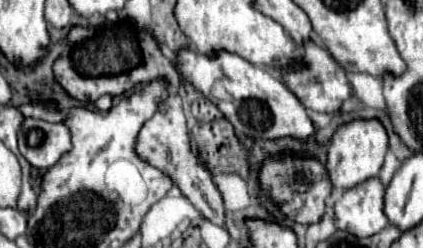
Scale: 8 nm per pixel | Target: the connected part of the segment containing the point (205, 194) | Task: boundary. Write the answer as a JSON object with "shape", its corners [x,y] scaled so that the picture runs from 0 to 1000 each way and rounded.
{"shape":[[[331,133],[331,214],[355,222],[355,335],[369,327],[369,319],[388,319],[397,391],[378,415],[378,448],[364,456],[359,488],[345,488],[340,512],[331,520],[322,609],[340,649],[350,649],[355,665],[388,690],[426,754],[426,770],[449,802],[449,819],[478,859],[478,875],[487,875],[492,891],[501,891],[511,907],[530,907],[525,786],[520,786],[515,754],[501,738],[501,714],[487,690],[487,673],[473,657],[468,625],[454,617],[454,601],[449,601],[449,552],[444,552],[444,504],[440,504],[444,488],[440,488],[430,407],[426,407],[426,383],[421,383],[426,302],[407,270],[407,254],[383,222],[383,206],[359,165],[359,149],[336,141],[336,133]]]}

